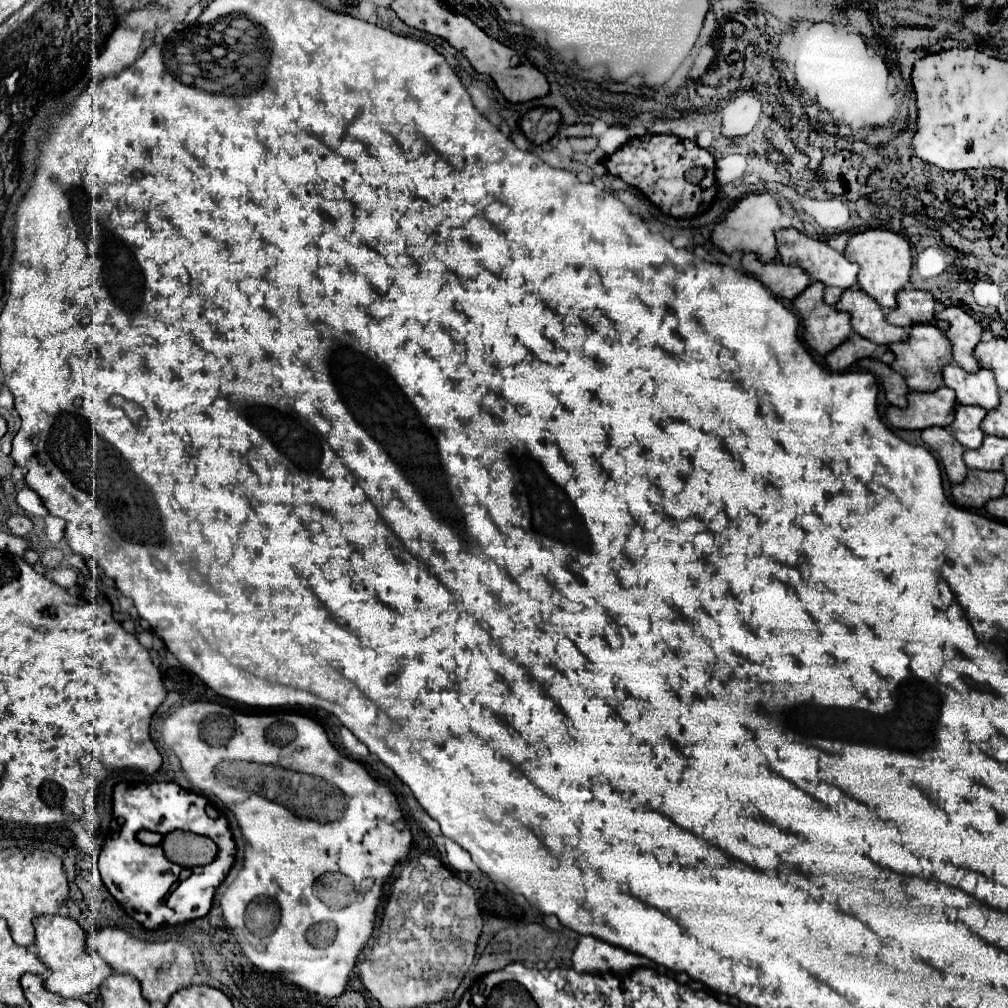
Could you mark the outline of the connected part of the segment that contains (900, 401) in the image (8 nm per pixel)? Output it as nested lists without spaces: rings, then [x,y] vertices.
[[[863,358],[859,360],[859,366],[869,370],[871,374],[875,374],[885,388],[885,396],[887,400],[897,406],[897,408],[907,408],[907,394],[909,394],[909,386],[905,382],[903,376],[899,376],[891,366],[875,360],[875,358]]]

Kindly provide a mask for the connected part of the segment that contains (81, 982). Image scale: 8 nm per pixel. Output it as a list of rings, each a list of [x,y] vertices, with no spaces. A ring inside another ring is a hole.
[[[41,916],[33,920],[33,926],[37,956],[47,968],[51,968],[51,976],[45,980],[45,986],[63,998],[85,998],[89,994],[97,994],[99,984],[103,984],[113,970],[95,952],[87,952],[87,936],[83,928],[75,920],[63,916]]]

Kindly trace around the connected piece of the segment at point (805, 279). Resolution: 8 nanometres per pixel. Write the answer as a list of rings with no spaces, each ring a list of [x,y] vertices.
[[[747,252],[743,256],[743,264],[745,264],[745,272],[761,280],[777,298],[793,300],[811,284],[811,276],[803,268],[785,266],[781,262],[765,264],[753,252]]]

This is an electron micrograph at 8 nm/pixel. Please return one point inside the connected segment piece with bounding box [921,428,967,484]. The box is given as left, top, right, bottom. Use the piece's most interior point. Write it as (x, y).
(940, 440)

